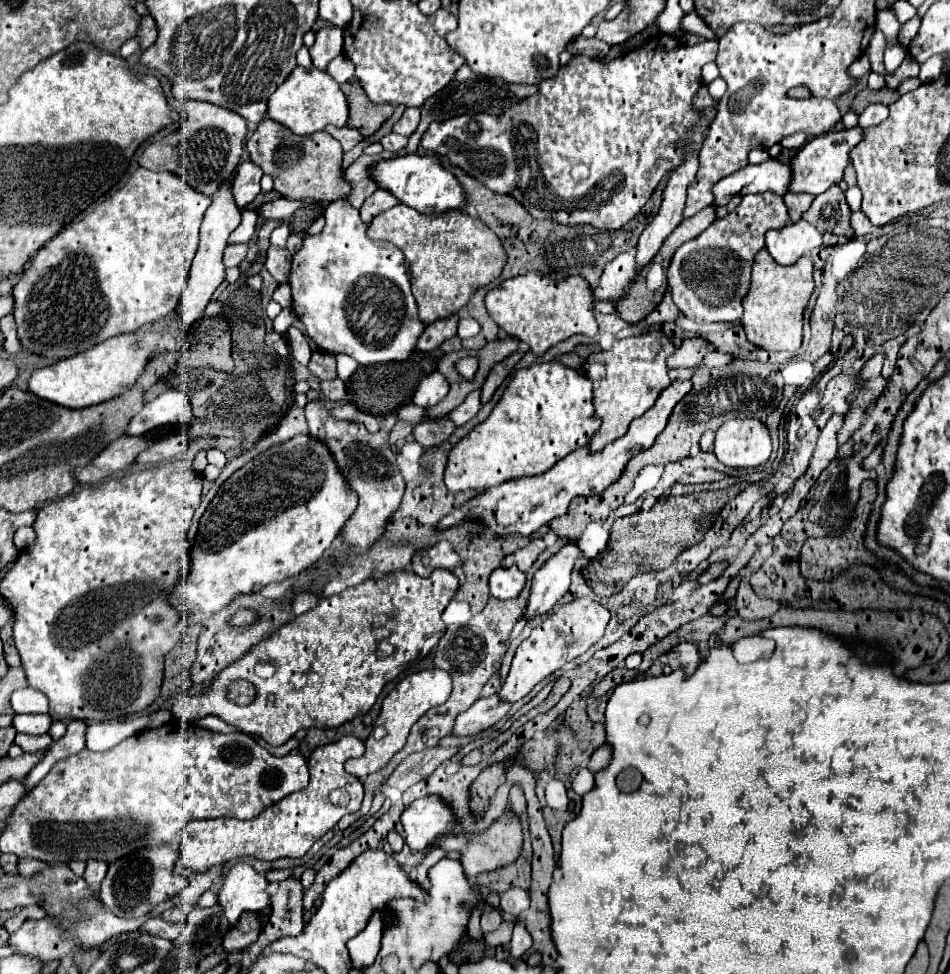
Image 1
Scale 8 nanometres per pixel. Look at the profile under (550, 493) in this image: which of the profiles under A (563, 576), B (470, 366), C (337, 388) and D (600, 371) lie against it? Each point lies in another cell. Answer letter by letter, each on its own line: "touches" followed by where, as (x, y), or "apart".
A: apart
B: apart
C: apart
D: touches (631, 422)

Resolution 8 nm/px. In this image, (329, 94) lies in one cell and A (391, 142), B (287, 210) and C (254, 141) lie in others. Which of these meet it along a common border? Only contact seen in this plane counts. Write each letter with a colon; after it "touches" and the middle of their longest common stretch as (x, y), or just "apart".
A: apart
B: apart
C: touches (291, 129)

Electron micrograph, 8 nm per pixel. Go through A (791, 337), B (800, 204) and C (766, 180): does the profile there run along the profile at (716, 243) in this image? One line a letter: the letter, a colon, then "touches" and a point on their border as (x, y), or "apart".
A: touches (749, 284)
B: touches (786, 208)
C: touches (764, 192)

